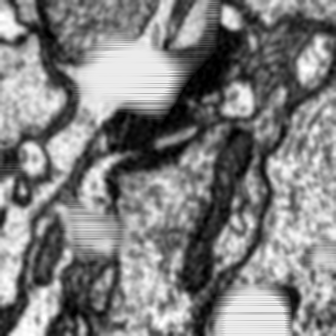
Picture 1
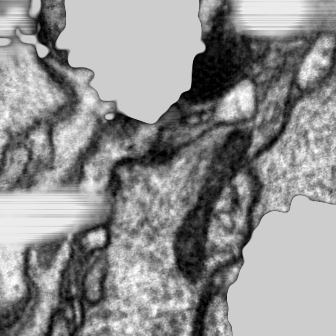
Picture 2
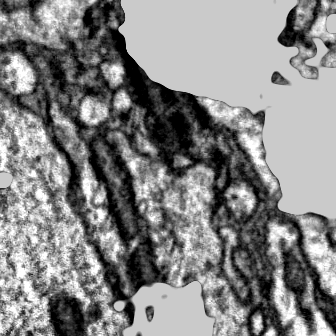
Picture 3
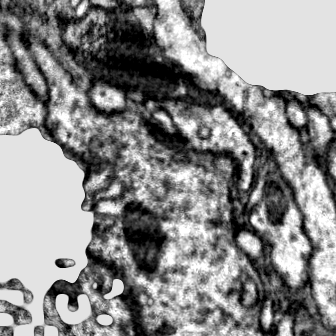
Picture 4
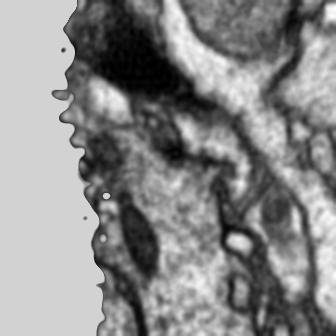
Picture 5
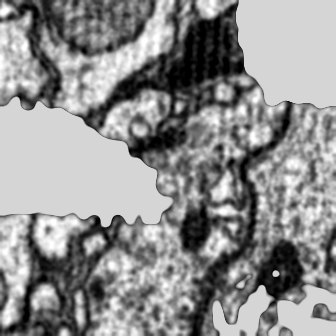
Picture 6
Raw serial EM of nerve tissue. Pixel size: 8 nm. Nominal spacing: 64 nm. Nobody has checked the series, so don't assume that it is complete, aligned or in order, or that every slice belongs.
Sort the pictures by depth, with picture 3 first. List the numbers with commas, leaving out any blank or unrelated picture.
3, 1, 2, 5, 4, 6

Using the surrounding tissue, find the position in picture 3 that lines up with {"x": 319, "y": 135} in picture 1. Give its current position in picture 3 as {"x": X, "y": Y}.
{"x": 11, "y": 135}

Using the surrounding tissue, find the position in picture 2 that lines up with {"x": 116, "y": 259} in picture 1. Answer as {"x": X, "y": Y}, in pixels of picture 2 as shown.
{"x": 109, "y": 248}

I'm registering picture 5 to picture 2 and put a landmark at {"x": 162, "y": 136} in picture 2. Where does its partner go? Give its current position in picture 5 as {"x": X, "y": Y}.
{"x": 177, "y": 140}

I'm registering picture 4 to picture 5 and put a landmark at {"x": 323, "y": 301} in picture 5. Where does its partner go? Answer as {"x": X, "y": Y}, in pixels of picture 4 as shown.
{"x": 324, "y": 298}

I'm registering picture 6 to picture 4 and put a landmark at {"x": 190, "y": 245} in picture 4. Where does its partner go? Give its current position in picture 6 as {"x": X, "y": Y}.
{"x": 154, "y": 248}

